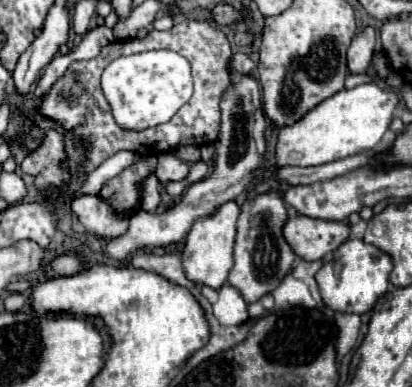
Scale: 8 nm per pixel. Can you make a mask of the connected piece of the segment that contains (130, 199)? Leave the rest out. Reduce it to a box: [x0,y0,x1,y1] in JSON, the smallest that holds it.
[100,157,156,215]

